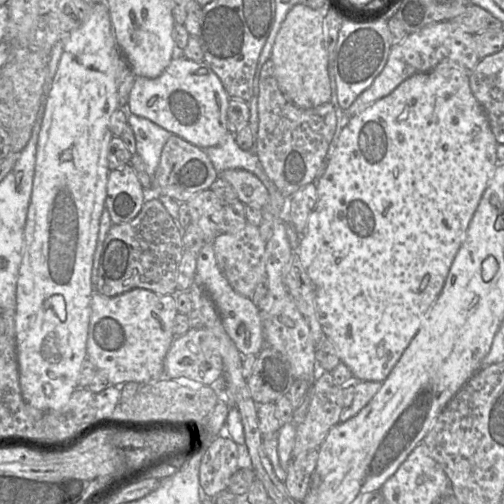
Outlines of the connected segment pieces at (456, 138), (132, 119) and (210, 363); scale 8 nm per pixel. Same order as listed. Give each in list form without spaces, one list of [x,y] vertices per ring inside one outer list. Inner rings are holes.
[[[434,69],[430,72],[414,74],[403,81],[392,93],[367,107],[358,115],[349,117],[348,121],[345,121],[345,126],[338,137],[332,156],[328,161],[328,164],[326,165],[326,169],[321,172],[321,174],[315,181],[317,189],[317,203],[314,210],[309,216],[305,232],[301,234],[300,244],[298,245],[298,253],[303,267],[307,271],[311,281],[314,284],[315,309],[323,332],[325,336],[333,342],[337,354],[341,359],[341,362],[348,366],[355,380],[384,381],[391,373],[391,371],[401,358],[402,354],[408,348],[411,341],[419,331],[430,308],[432,307],[442,290],[452,262],[466,239],[470,222],[475,214],[480,200],[498,167],[497,146],[498,143],[491,130],[486,113],[471,91],[469,84],[469,74],[465,74],[464,71],[459,69]]]
[[[128,113],[127,120],[135,135],[136,153],[142,158],[147,173],[153,177],[163,147],[172,133],[151,120],[133,113]]]
[[[190,328],[190,330],[176,337],[164,361],[165,376],[176,379],[186,377],[204,386],[210,385],[223,375],[223,361],[218,351],[218,340],[206,328]]]

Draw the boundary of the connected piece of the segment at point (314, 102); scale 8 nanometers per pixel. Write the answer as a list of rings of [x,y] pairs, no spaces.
[[[301,3],[295,5],[279,30],[270,60],[274,63],[280,90],[294,105],[302,109],[313,109],[331,102],[323,11]]]

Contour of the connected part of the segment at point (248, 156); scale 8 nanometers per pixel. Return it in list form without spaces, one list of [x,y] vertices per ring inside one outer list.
[[[228,133],[218,145],[205,148],[205,152],[218,173],[227,169],[244,169],[253,173],[269,194],[278,190],[265,174],[255,151],[241,149],[234,134]]]

